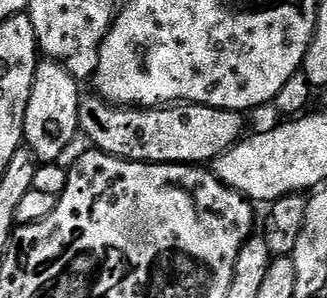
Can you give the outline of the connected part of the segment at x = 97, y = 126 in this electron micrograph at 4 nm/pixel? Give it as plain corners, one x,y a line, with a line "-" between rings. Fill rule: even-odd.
86,95
80,107
78,128
93,148
115,159
205,166
242,140
247,132
246,121
242,117
245,116
233,109
217,109
207,105
175,103
169,107
143,109
111,105
103,97

